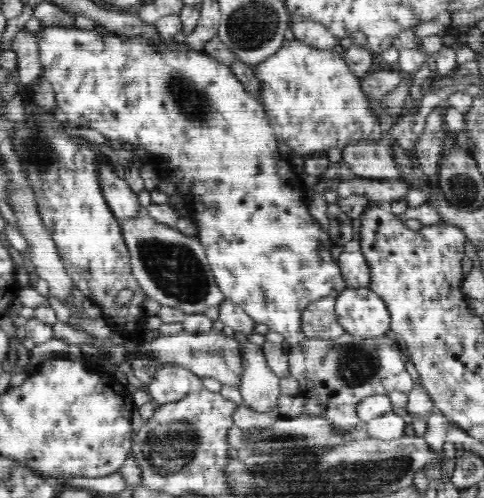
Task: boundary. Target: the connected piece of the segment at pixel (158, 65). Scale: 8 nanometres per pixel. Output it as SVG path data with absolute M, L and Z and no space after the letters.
M43 24L43 28L45 28L45 32L39 36L39 57L41 57L41 65L43 65L43 77L51 84L58 107L62 108L67 122L72 127L99 130L105 138L120 140L128 147L135 145L145 148L146 152L153 158L161 178L175 184L178 195L183 198L191 220L197 225L198 240L206 249L210 269L221 292L228 300L241 306L255 323L262 323L268 329L282 334L286 347L301 343L305 339L305 332L302 329L303 312L310 307L311 303L317 303L323 297L339 296L339 293L346 288L346 281L345 277L342 276L341 267L337 266L337 262L331 256L333 243L329 234L325 234L321 230L321 225L309 212L306 204L308 181L300 179L296 170L279 152L277 148L279 142L271 123L267 122L263 104L246 91L245 85L234 75L229 65L215 60L209 53L191 49L183 40L163 37L161 33L156 34L154 41L145 35L137 35L136 37L125 35L123 37L118 33L117 36L107 38L107 48L105 48L103 38L95 30L93 32L91 30L77 30L77 28L65 30L61 26L45 26L45 24Z

